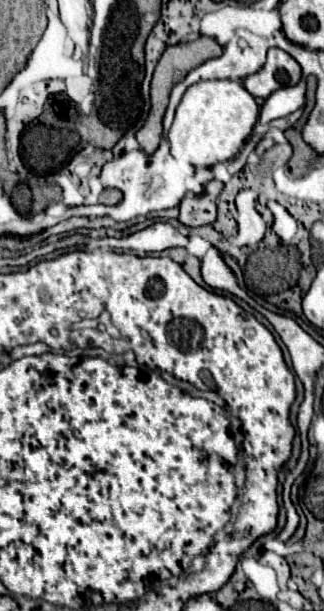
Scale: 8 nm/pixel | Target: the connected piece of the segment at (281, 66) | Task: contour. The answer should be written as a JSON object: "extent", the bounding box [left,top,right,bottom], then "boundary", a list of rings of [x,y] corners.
{"extent":[245,49,301,99],"boundary":[[[269,49],[267,63],[253,75],[245,77],[245,89],[257,97],[267,99],[273,91],[289,85],[297,85],[301,79],[299,63],[283,49]]]}

